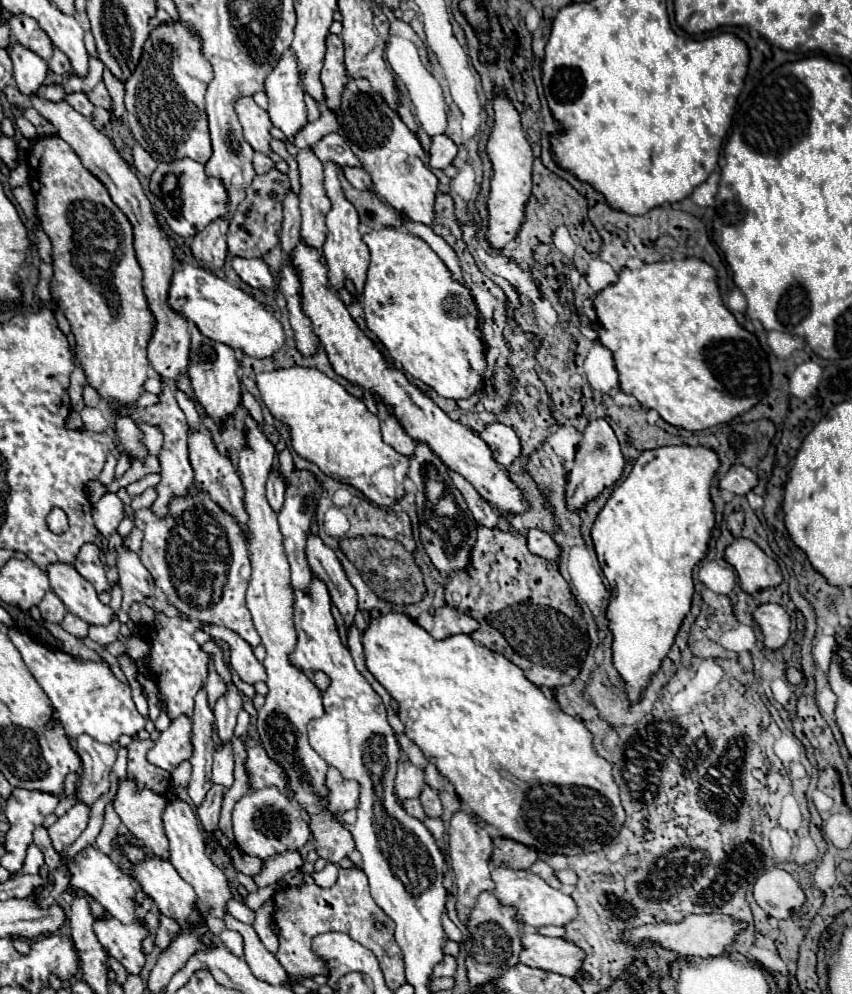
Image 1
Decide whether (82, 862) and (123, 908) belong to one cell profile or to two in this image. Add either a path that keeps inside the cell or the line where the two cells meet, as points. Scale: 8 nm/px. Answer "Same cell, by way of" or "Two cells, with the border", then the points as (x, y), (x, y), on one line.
Same cell, by way of (119, 909)

